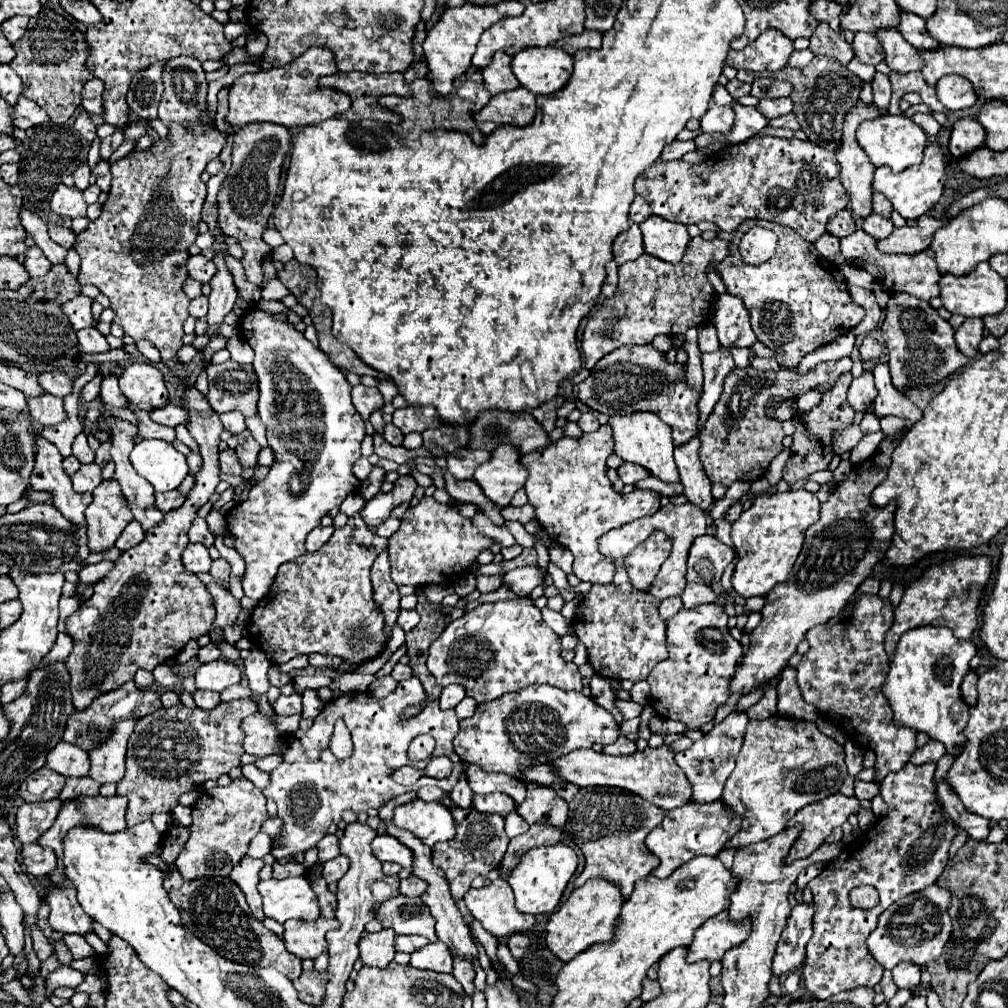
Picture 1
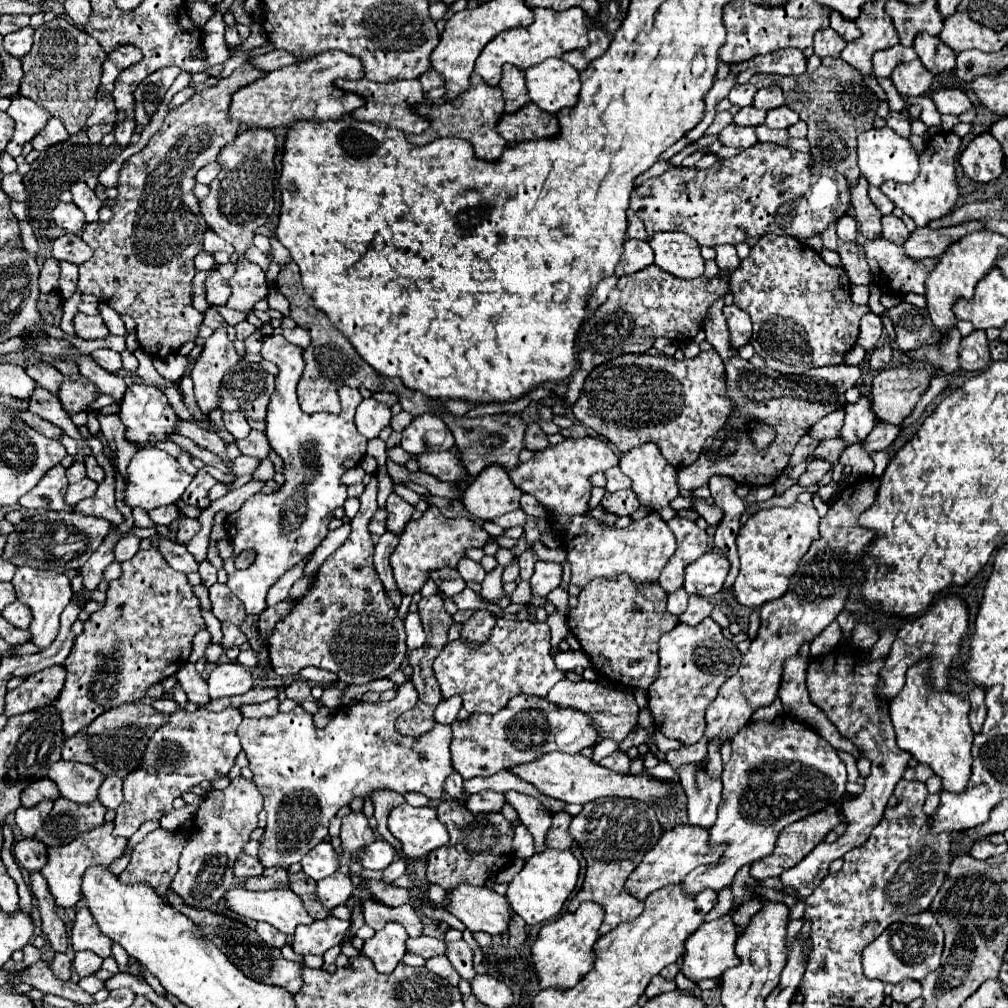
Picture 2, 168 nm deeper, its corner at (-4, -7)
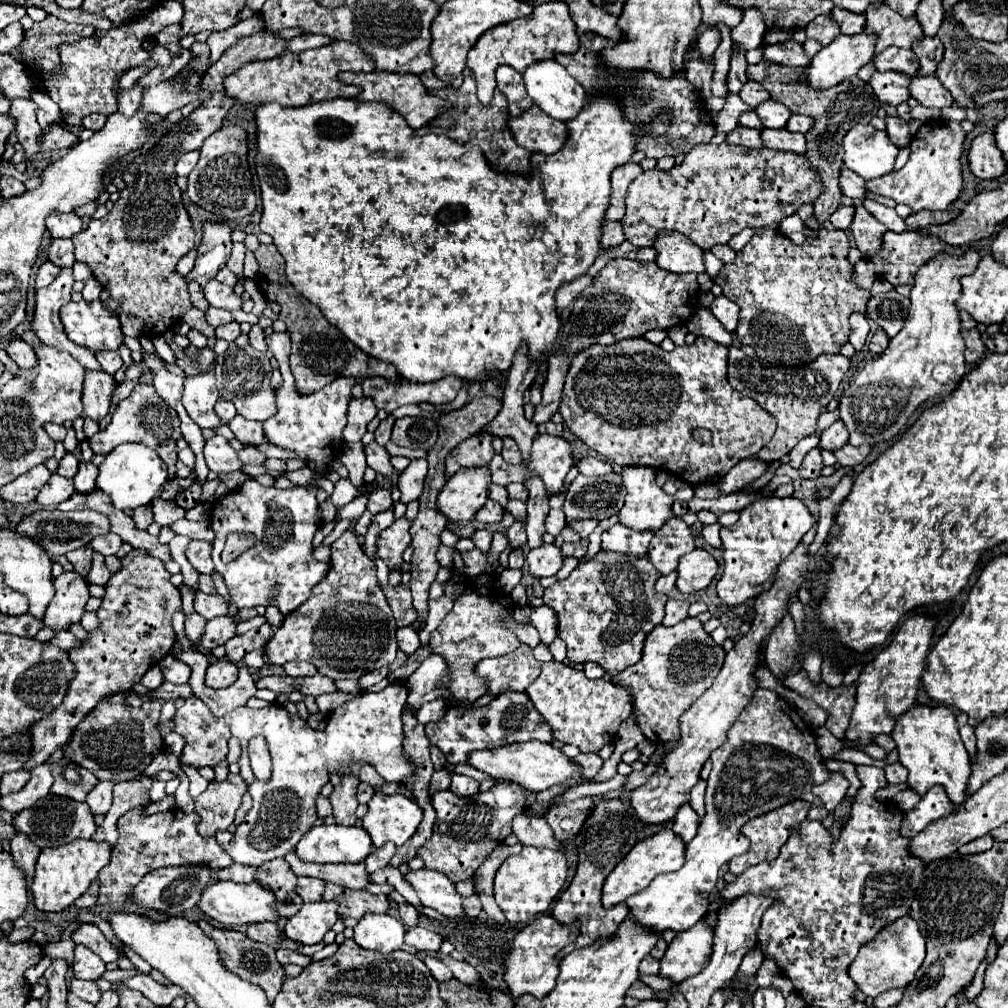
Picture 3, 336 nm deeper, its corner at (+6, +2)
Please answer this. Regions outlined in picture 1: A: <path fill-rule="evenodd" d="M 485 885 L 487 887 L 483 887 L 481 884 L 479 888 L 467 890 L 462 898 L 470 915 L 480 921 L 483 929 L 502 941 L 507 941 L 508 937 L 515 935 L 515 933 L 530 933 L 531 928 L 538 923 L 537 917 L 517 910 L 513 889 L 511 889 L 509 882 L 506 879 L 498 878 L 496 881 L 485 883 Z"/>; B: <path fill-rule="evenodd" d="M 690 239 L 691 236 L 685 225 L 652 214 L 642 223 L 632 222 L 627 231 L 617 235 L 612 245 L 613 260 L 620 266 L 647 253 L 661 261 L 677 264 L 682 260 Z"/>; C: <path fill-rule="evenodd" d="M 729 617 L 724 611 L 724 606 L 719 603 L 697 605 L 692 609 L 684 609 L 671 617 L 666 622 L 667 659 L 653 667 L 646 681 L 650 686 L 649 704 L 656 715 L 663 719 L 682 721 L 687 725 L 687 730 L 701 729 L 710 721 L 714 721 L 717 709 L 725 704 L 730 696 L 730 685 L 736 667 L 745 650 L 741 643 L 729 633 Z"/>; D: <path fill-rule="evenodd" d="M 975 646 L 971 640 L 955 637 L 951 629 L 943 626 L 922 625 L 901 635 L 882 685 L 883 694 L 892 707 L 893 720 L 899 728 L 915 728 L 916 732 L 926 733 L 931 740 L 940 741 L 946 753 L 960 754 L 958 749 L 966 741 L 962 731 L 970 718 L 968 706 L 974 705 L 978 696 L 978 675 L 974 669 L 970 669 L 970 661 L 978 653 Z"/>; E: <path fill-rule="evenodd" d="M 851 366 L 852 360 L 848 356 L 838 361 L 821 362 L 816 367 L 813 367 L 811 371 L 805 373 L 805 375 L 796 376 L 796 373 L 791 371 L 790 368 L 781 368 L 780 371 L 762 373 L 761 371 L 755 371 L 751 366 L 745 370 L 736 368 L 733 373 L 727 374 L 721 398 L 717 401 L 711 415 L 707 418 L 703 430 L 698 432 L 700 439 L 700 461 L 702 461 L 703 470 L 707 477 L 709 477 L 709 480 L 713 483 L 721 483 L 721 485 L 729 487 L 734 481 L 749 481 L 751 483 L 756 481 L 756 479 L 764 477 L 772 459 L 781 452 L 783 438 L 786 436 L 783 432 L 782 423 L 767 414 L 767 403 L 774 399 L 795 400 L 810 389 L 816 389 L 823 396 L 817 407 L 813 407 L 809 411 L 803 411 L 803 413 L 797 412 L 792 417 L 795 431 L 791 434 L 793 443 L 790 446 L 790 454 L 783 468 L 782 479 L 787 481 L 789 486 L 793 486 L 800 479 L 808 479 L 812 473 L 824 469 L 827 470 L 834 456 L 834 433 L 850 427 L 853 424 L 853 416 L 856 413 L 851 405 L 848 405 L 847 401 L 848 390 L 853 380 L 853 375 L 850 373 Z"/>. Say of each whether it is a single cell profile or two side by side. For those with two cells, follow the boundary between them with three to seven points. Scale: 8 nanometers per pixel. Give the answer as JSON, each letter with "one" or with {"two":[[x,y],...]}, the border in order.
{"A":"one","B":{"two":[[638,224],[642,238],[645,252]]},"C":"one","D":{"two":[[970,669],[962,678],[959,686],[960,695],[968,705]]},"E":{"two":[[849,372],[845,371],[822,394]]}}

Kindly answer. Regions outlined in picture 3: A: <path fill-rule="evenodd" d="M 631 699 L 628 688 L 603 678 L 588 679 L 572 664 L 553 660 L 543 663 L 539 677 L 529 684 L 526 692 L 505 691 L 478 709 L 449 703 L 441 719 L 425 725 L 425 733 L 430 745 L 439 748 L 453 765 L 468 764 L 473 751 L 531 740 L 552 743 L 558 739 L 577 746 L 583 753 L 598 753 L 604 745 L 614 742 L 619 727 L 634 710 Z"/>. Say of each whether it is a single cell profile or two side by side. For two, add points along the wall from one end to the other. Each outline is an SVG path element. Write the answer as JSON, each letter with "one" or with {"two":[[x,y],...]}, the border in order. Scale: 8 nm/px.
{"A":{"two":[[526,691],[534,708],[548,724],[555,738]]}}

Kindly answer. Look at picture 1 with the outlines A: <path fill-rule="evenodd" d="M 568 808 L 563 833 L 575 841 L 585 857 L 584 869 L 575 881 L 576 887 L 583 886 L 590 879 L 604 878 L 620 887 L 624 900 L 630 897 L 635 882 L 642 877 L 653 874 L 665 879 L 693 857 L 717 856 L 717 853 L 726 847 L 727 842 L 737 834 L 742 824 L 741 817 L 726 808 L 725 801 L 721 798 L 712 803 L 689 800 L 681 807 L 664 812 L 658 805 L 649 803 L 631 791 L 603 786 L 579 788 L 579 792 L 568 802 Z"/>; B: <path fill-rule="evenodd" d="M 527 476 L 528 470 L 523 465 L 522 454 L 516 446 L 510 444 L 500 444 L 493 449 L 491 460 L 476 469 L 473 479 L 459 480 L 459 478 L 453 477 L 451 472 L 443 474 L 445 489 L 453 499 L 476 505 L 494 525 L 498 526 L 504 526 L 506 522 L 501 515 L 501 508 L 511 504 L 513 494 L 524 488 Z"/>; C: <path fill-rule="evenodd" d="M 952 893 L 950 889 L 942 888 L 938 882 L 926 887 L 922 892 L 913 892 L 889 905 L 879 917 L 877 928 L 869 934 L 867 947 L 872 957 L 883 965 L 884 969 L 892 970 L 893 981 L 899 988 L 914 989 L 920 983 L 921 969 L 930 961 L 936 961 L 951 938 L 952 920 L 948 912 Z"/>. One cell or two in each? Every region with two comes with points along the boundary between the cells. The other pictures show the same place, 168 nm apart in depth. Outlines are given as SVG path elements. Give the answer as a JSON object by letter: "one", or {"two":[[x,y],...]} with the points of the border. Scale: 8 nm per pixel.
{"A":{"two":[[665,812],[662,819],[644,839],[644,844],[659,860],[652,873]]},"B":{"two":[[473,478],[485,496],[500,508]]},"C":{"two":[[921,968],[915,962],[905,960],[897,963],[891,969]]}}

